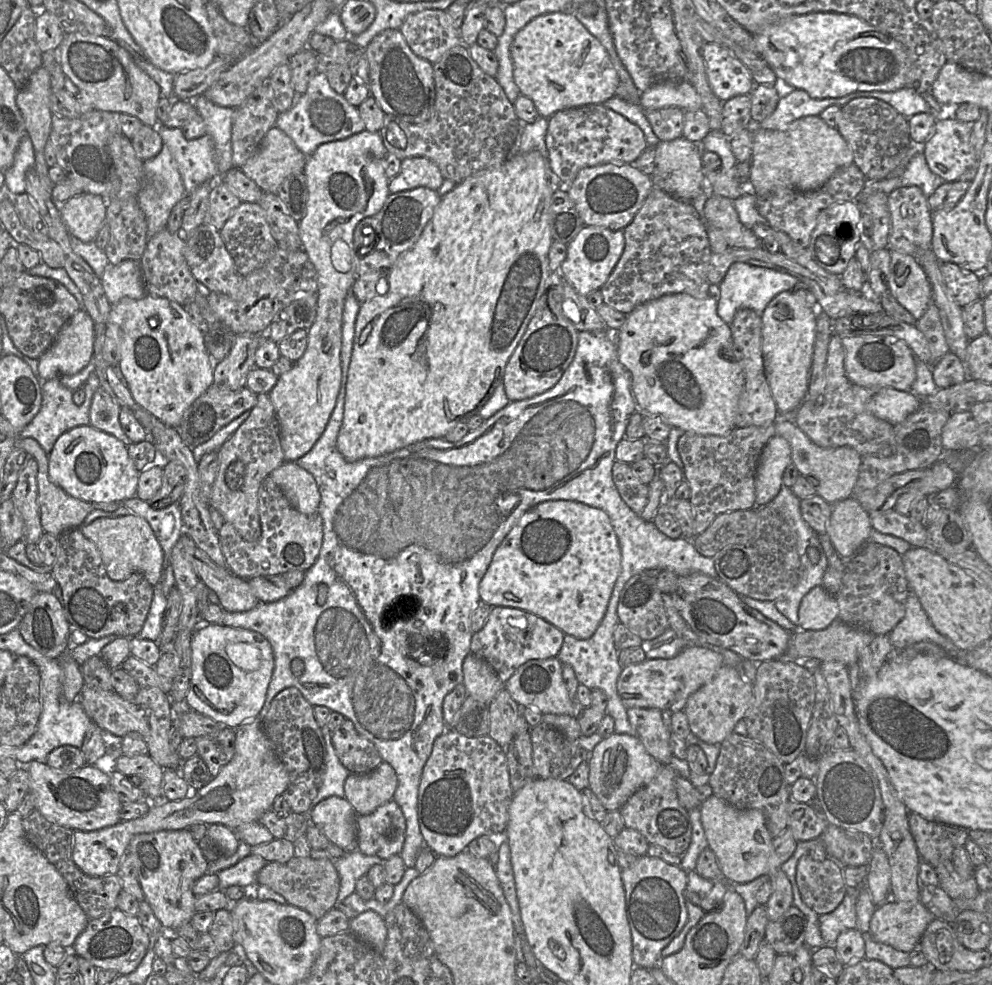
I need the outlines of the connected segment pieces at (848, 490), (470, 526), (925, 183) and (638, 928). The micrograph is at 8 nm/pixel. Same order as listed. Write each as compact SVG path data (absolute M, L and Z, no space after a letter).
M776 421L775 435L785 438L792 451L792 462L800 475L809 479L816 487L816 494L829 504L852 497L861 466L861 455L852 447L822 448L814 444L808 436L790 421Z
M351 292L345 299L342 320L342 347L341 347L341 386L334 410L329 422L313 448L295 463L301 468L311 473L316 481L320 493L320 504L318 513L323 520L323 541L319 555L314 564L305 571L302 583L284 598L269 603L259 602L251 610L244 612L223 612L220 624L251 630L263 635L270 643L274 655L274 670L268 687L265 703L258 715L264 719L270 704L275 696L283 689L289 687L297 688L303 697L312 706L326 706L331 711L342 714L346 719L353 722L357 732L367 740L371 741L378 749L384 762L389 763L396 772L398 785L395 790L393 800L399 805L406 821L405 841L401 853L399 854L406 866L405 873L401 881L394 885L394 892L387 903L381 903L375 898L363 900L356 892L346 897L342 903L349 907L355 916L362 912L372 910L381 917L385 917L395 906L402 902L403 894L410 882L417 878L420 873L415 869L415 862L418 853L425 846L425 841L420 831L418 820L418 792L423 767L429 758L435 739L448 729L443 719L442 704L445 696L458 684L463 683L462 665L465 657L471 652L470 644L474 632L471 630L471 614L480 602L479 584L485 575L493 554L497 547L509 531L517 524L523 514L537 504L549 500L569 500L576 501L588 506L604 511L618 538L621 550L621 570L615 582L611 597L608 602L606 613L595 633L588 639L577 639L565 634L561 650L557 656L562 664L570 665L574 670L578 682L590 690L602 690L608 699L606 714L614 719L614 732L617 734L628 734L638 737L636 729L630 724L627 709L624 707L617 691L617 680L623 669L618 659L618 651L614 645L614 630L619 622L617 615L617 605L619 596L627 581L634 575L645 570L669 570L678 576L687 576L693 573L702 573L712 578L718 578L713 558L701 555L694 547L692 540L680 537L671 539L654 525L653 521L645 521L640 515L633 512L622 500L613 482L612 467L616 461L615 452L618 443L625 437L625 430L630 416L637 410L637 404L631 390L631 377L629 372L619 362L617 346L614 333L606 331L604 333L594 333L580 331L578 334L578 345L573 361L565 370L560 380L549 390L528 399L512 401L506 395L503 382L499 384L491 398L480 410L479 415L485 420L483 424L470 431L458 442L448 442L444 438L425 439L392 453L373 458L363 458L354 462L347 461L337 448L337 438L343 423L346 385L348 370L351 363L356 319L361 307L361 303Z
M923 151L915 153L906 163L900 174L893 174L878 181L865 182L863 191L857 202L863 208L863 200L875 192L890 194L893 190L901 186L917 186L928 198L945 181L932 172L927 164Z
M649 855L640 856L630 868L621 872L625 890L626 913L632 937L632 959L634 967L652 969L663 958L662 950L681 932L687 922L688 912L685 902L688 872Z

